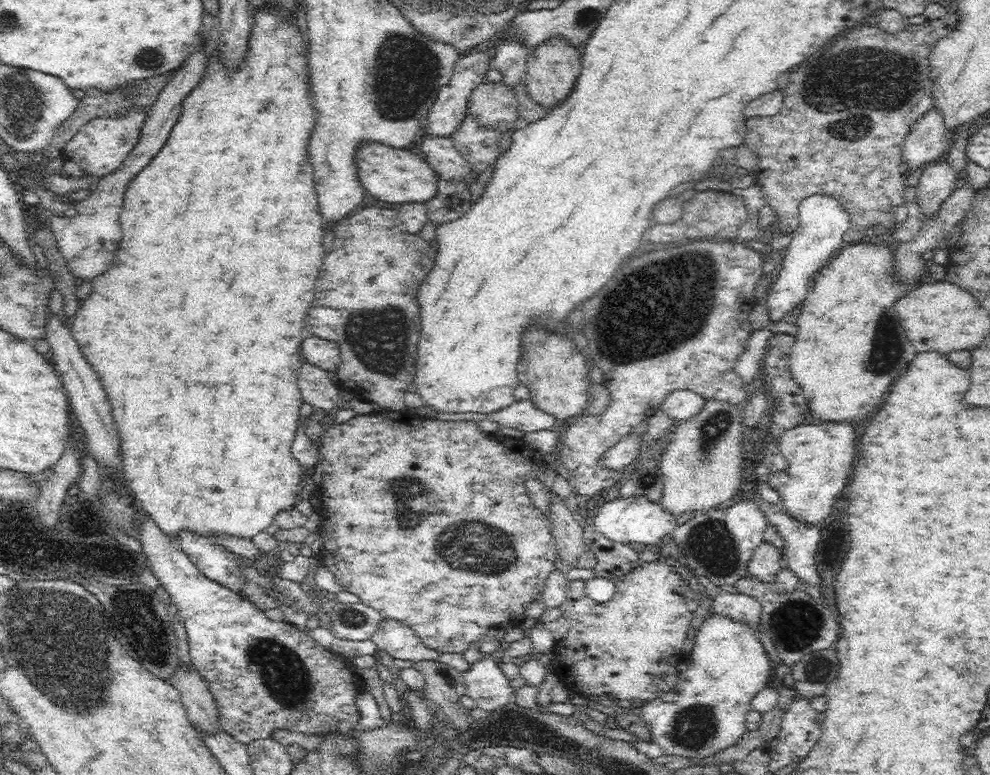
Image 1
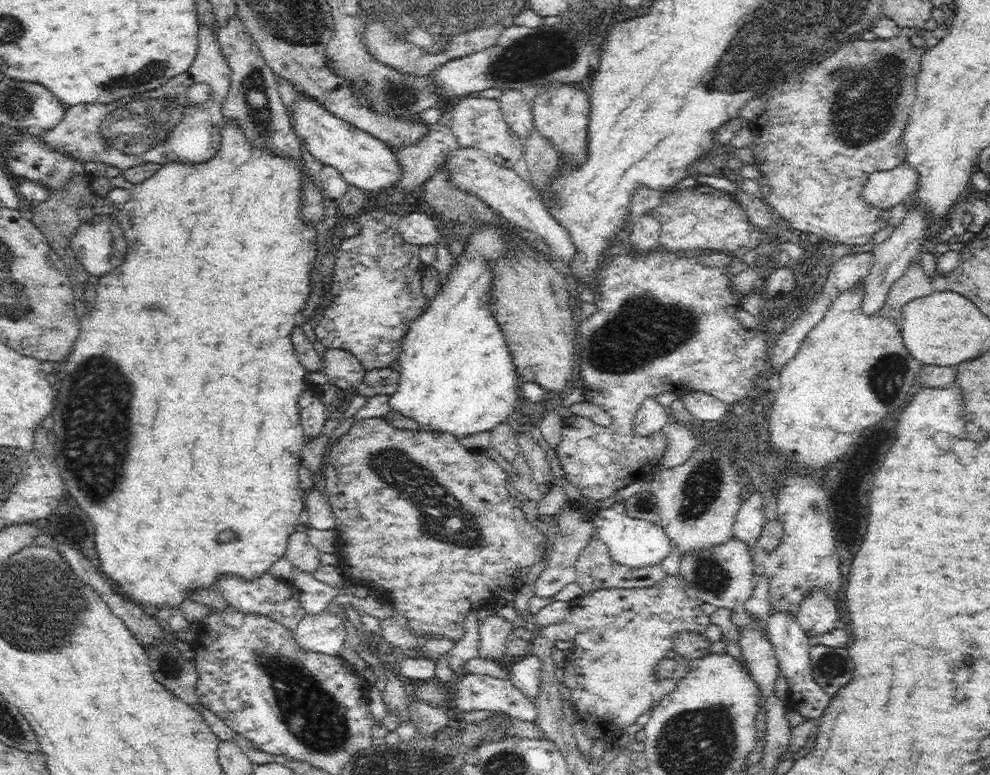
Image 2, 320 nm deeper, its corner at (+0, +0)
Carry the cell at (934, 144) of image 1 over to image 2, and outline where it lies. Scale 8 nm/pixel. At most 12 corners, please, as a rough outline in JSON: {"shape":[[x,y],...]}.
{"shape":[[905,160],[873,172],[863,199],[891,209],[916,193],[918,173]]}

